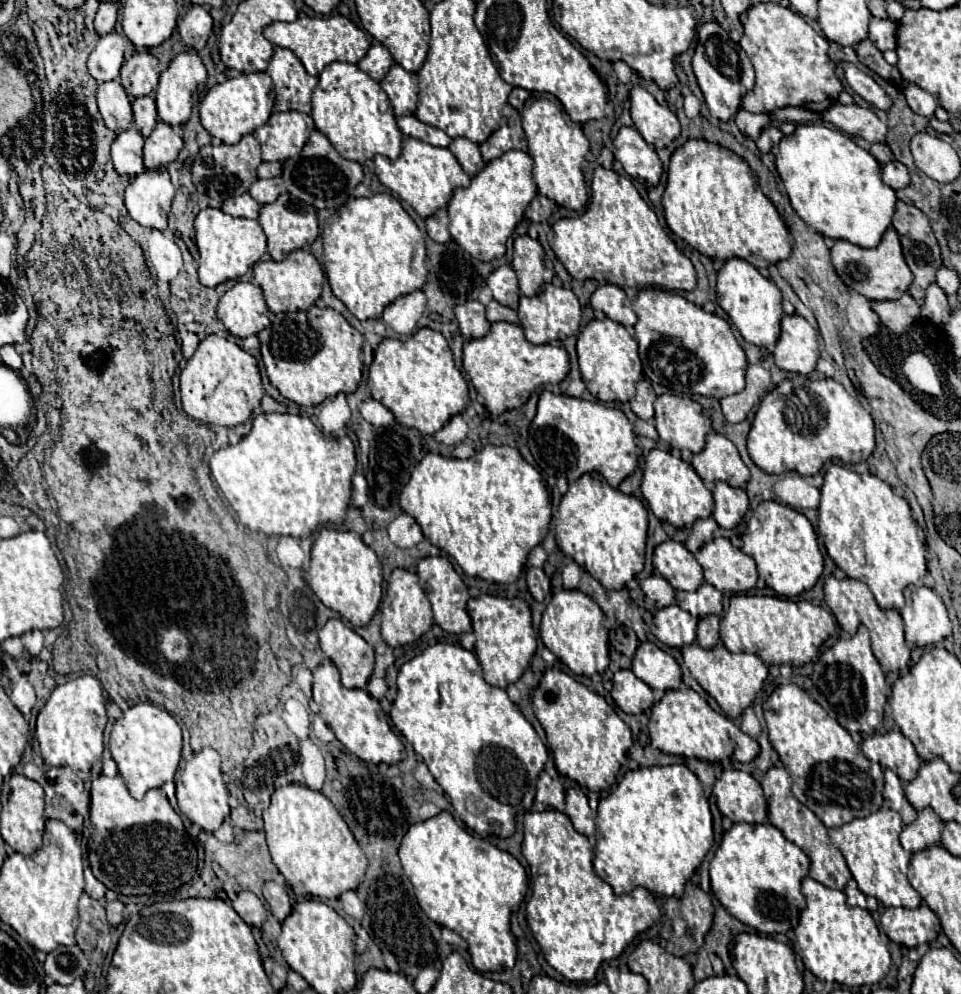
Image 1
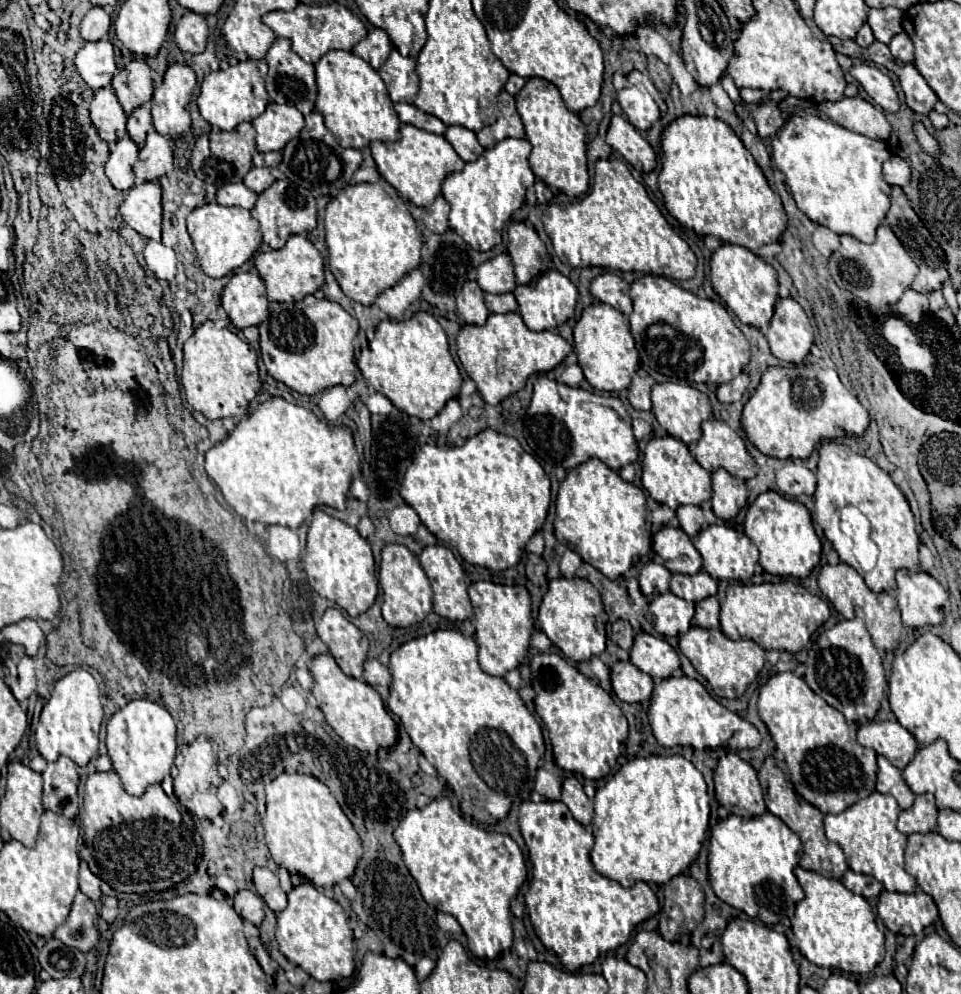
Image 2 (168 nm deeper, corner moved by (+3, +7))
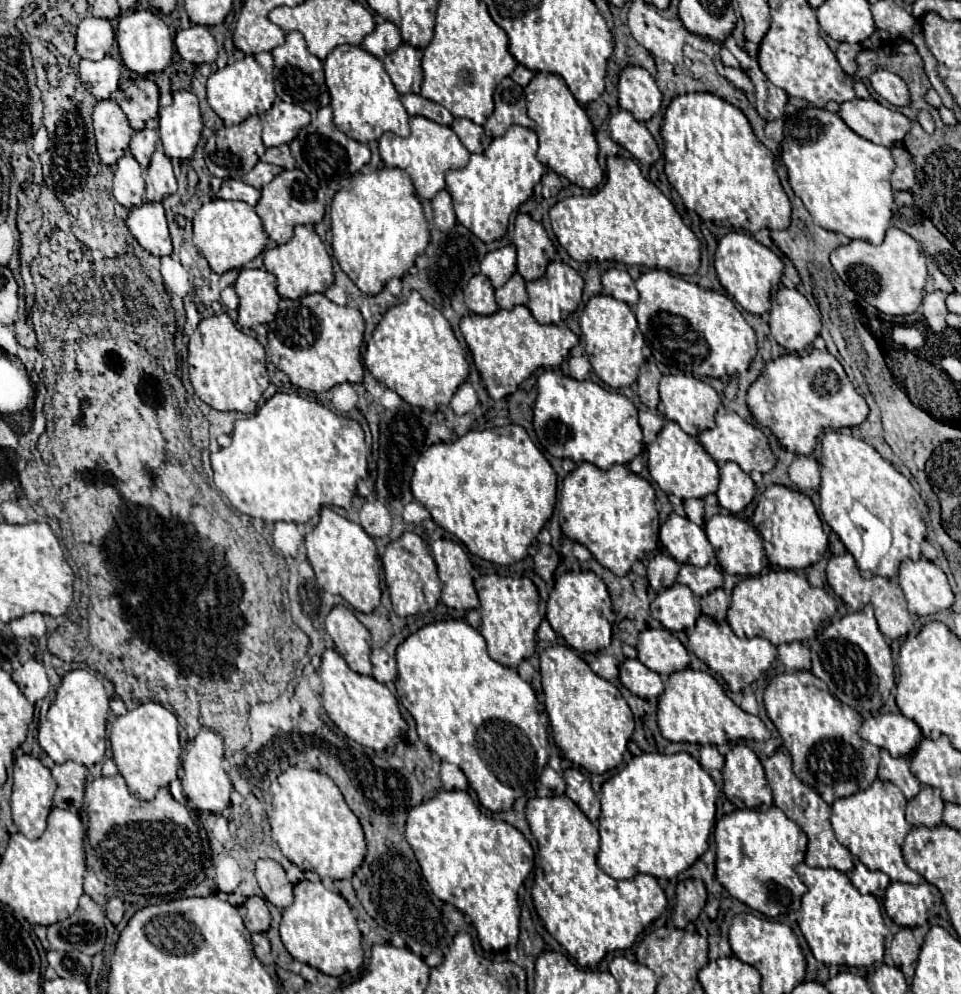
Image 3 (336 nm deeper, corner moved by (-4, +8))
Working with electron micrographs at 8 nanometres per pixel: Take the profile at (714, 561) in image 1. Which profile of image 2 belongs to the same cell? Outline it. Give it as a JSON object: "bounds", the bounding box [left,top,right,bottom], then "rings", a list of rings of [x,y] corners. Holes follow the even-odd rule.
{"bounds":[693,524,759,582],"rings":[[[713,524],[709,528],[705,528],[703,532],[699,532],[693,538],[693,546],[699,550],[701,558],[703,558],[703,568],[705,572],[709,572],[715,580],[735,580],[735,582],[749,582],[753,576],[753,568],[759,560],[759,552],[755,548],[755,544],[741,532],[729,528],[729,526],[719,526]]]}

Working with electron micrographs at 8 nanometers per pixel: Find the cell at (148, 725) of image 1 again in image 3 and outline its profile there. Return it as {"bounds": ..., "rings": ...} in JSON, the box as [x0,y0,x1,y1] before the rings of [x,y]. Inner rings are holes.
{"bounds":[110,703,180,801],"rings":[[[144,703],[128,711],[122,717],[116,717],[110,729],[112,759],[126,779],[130,793],[138,799],[150,801],[156,797],[160,787],[168,787],[178,773],[180,765],[180,741],[178,741],[178,721],[164,709],[160,703]]]}

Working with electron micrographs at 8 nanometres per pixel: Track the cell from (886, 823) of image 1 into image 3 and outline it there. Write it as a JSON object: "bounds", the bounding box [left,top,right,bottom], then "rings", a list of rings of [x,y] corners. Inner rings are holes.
{"bounds":[830,779,922,885],"rings":[[[876,779],[866,791],[858,791],[850,797],[834,801],[830,821],[836,839],[868,869],[878,869],[886,873],[892,881],[918,885],[922,883],[922,875],[912,871],[902,857],[902,843],[910,831],[910,825],[904,819],[904,809],[906,797],[902,795],[902,791],[890,781]]]}

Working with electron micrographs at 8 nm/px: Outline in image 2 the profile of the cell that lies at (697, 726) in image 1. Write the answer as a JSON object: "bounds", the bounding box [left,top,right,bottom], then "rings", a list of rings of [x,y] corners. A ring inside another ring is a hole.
{"bounds":[649,676,761,750],"rings":[[[671,676],[655,686],[649,706],[649,726],[657,742],[667,748],[693,746],[697,750],[715,750],[719,746],[725,746],[733,750],[745,750],[757,748],[761,742],[761,736],[751,722],[721,706],[715,698],[709,696],[701,682],[687,676]]]}

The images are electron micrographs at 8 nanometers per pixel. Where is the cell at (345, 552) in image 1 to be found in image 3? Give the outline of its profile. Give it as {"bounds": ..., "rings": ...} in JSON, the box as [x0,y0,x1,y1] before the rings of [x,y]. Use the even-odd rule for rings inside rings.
{"bounds":[306,507,382,613],"rings":[[[324,507],[320,513],[320,523],[306,535],[306,551],[308,561],[316,573],[316,581],[322,589],[344,597],[354,609],[362,613],[372,613],[380,605],[382,563],[372,537],[358,523],[352,523]]]}

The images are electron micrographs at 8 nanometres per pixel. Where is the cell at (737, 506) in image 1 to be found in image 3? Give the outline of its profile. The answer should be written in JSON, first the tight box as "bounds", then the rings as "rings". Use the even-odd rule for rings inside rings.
{"bounds":[716,461,754,513],"rings":[[[728,461],[720,467],[720,487],[716,495],[724,509],[728,509],[730,513],[740,513],[754,499],[754,493],[754,481],[740,469],[740,465]]]}

